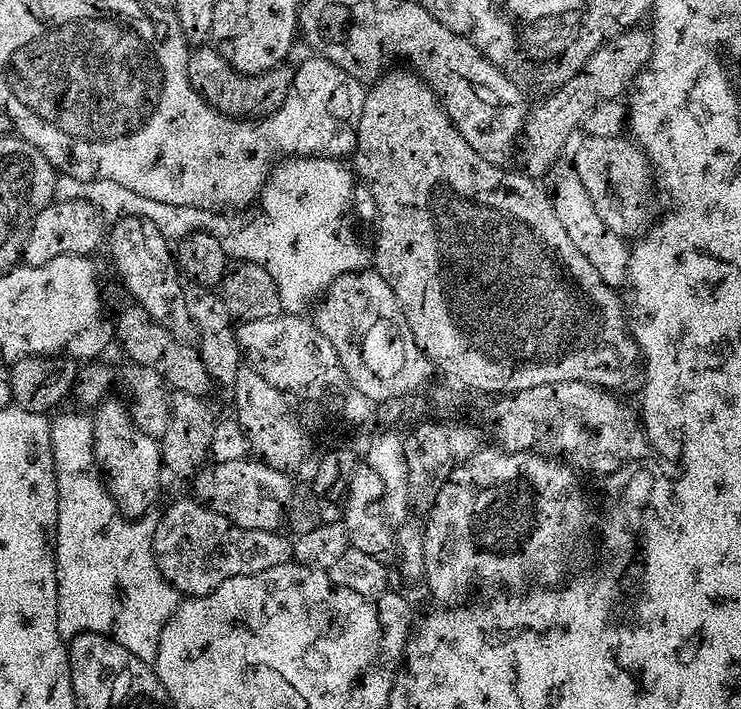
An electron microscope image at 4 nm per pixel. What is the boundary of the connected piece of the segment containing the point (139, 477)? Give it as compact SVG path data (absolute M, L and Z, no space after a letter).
M105 398L100 401L92 416L92 445L94 446L94 458L96 466L100 470L101 477L112 499L116 502L116 508L120 513L129 518L139 518L149 515L153 510L152 503L156 500L156 491L160 488L160 472L162 473L162 461L160 458L160 445L157 437L142 434L134 426L132 416L128 412L127 403L123 399L112 400Z

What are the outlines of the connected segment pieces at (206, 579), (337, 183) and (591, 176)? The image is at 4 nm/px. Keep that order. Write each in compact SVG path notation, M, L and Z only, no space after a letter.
M189 497L172 503L161 517L157 517L152 549L159 573L179 595L204 597L230 578L262 573L289 563L292 557L291 539L281 534L279 531L238 527L224 515Z
M330 156L281 159L273 165L258 197L262 213L254 213L241 228L223 237L224 251L233 261L248 260L267 272L279 292L279 304L285 313L307 313L308 300L315 301L318 294L326 292L332 284L332 272L340 273L340 268L347 272L362 272L369 267L369 251L367 254L356 241L348 225L348 207L352 204L352 198L354 200L354 172L344 163L343 159Z
M585 135L582 140L572 156L571 171L581 180L586 194L595 201L598 217L606 228L620 237L628 238L632 227L639 222L640 215L644 212L644 199L648 196L650 168L646 163L646 157L631 139L623 135Z

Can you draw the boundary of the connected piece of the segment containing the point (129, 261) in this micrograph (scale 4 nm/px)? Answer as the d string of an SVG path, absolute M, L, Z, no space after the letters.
M124 218L106 236L106 248L112 255L112 264L124 283L124 288L133 296L135 303L158 326L162 326L177 340L184 342L193 335L190 310L186 310L185 285L177 269L170 242L149 220Z

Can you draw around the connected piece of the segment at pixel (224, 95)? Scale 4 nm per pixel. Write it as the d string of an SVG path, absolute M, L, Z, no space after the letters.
M196 46L188 53L188 81L212 108L217 108L227 116L234 116L237 120L251 120L277 112L286 102L294 71L293 65L290 65L285 62L276 68L259 72L256 76L248 76L229 66L228 60L215 47Z

